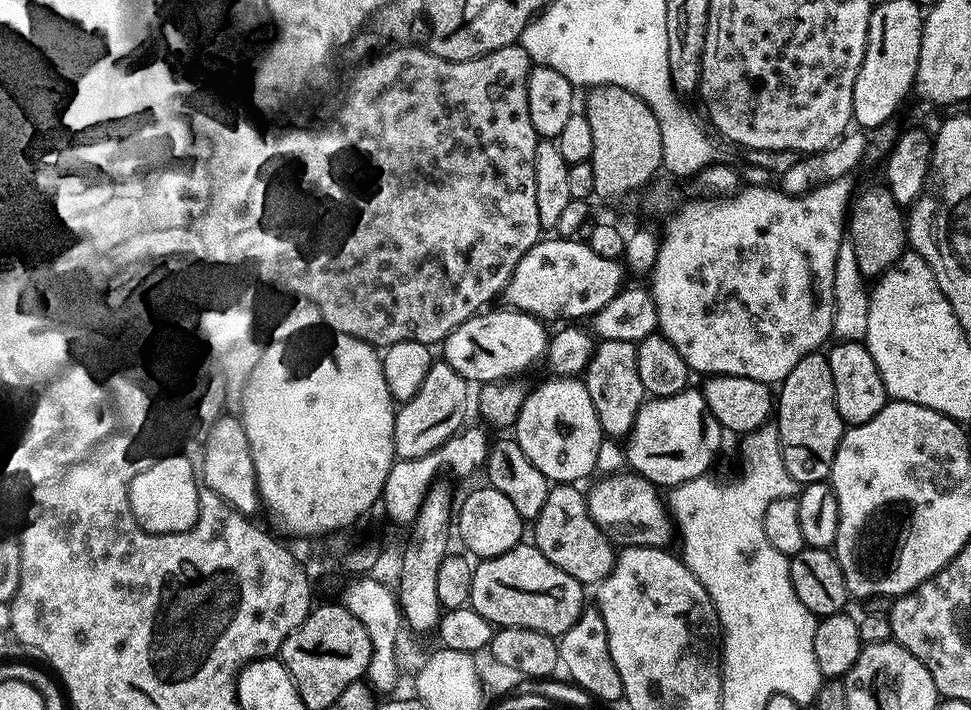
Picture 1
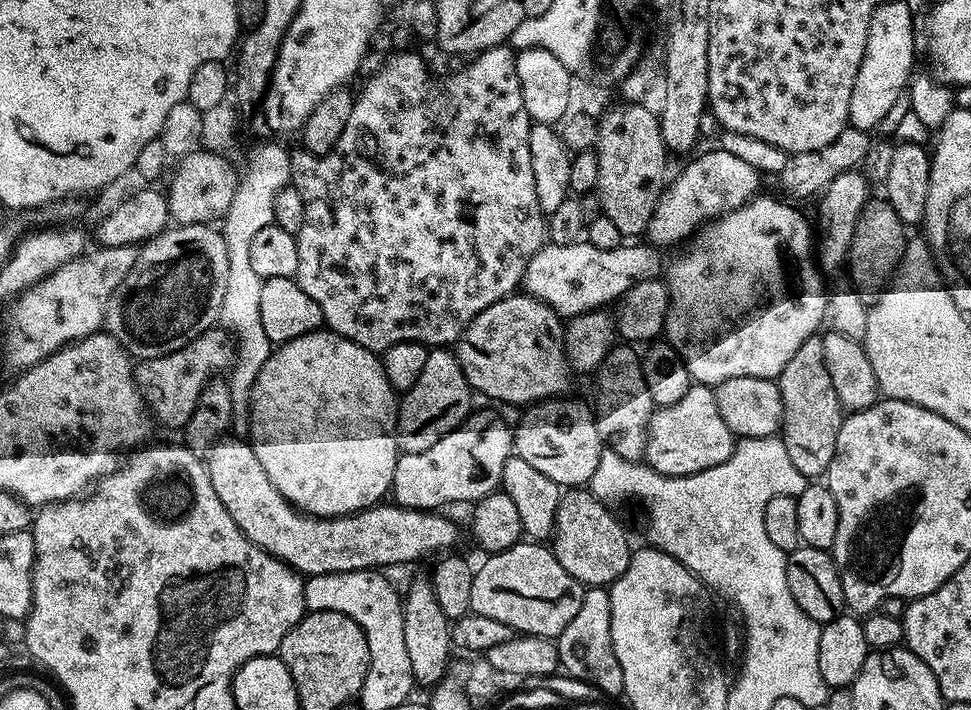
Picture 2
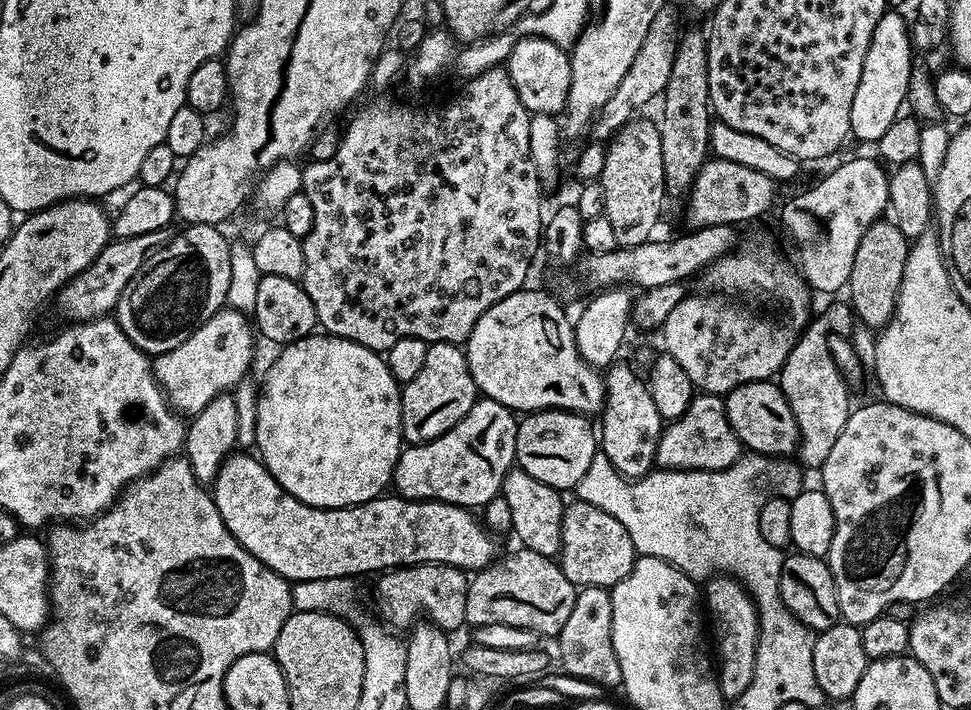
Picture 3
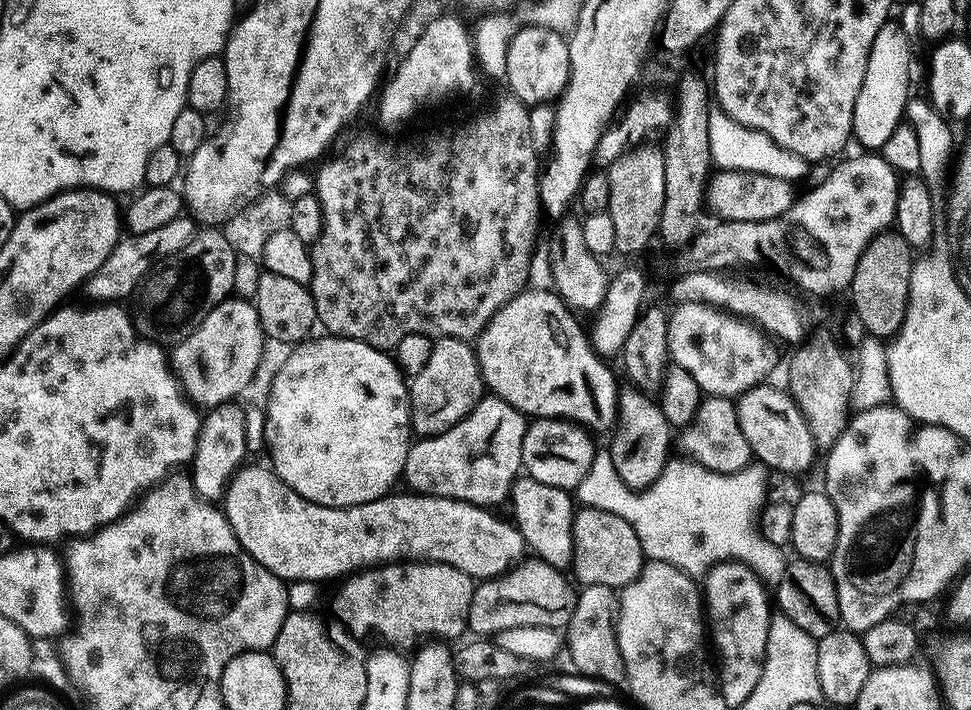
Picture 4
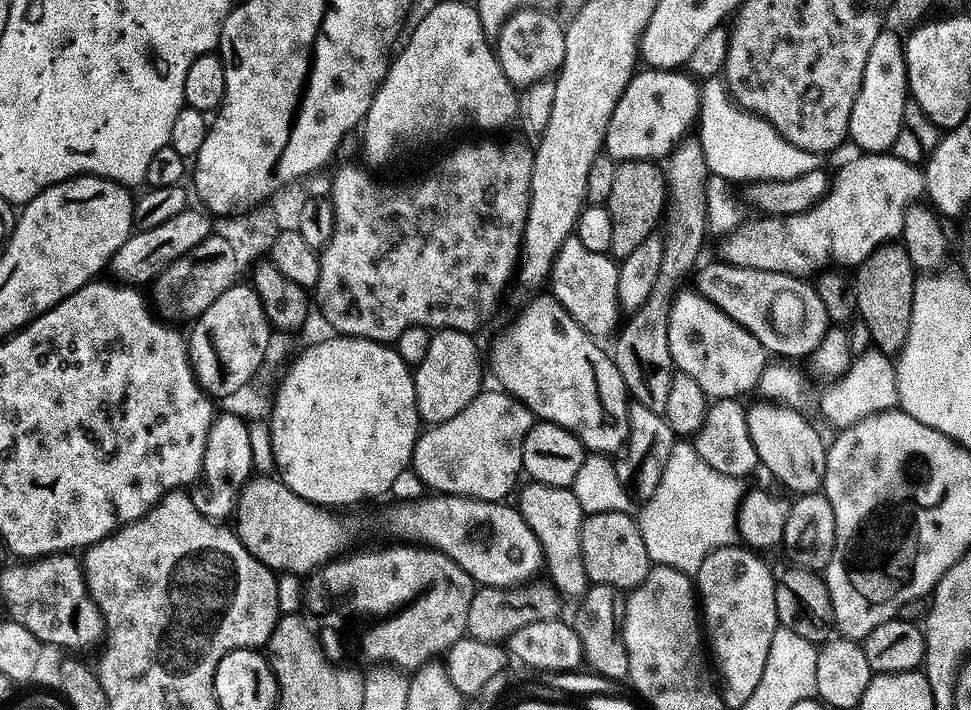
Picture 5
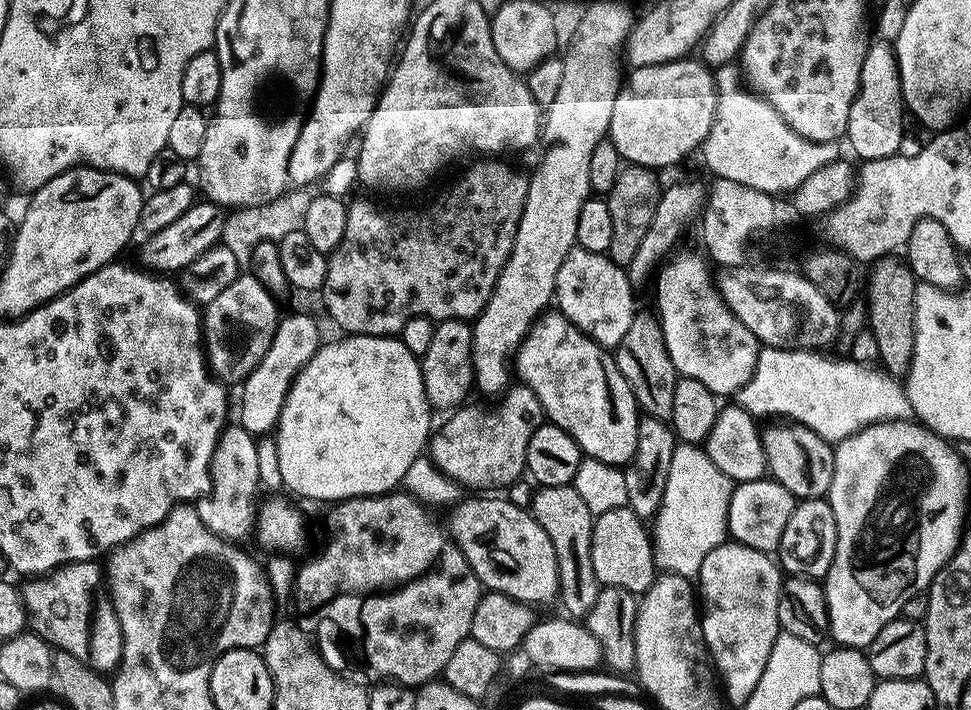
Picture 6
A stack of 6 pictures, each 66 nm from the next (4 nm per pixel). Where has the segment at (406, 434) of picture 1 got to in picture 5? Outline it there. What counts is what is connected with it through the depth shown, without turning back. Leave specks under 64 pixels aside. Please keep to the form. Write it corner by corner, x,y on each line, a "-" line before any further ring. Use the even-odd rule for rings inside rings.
442,328
432,332
430,350
426,358
415,365
416,401
421,421
435,426
454,418
458,410
466,410
470,402
482,391
480,384
480,352
476,349
473,333
459,332
454,328

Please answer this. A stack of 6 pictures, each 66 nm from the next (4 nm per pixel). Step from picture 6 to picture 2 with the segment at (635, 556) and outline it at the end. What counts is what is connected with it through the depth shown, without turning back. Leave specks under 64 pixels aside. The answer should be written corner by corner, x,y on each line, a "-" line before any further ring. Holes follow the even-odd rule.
568,490
561,495
560,505
556,511
556,521
552,527
550,547
552,553
562,562
562,570
570,574
585,586
610,586
626,570
633,549
628,548
628,536
619,522
612,517
612,512
605,501
600,500
587,490

